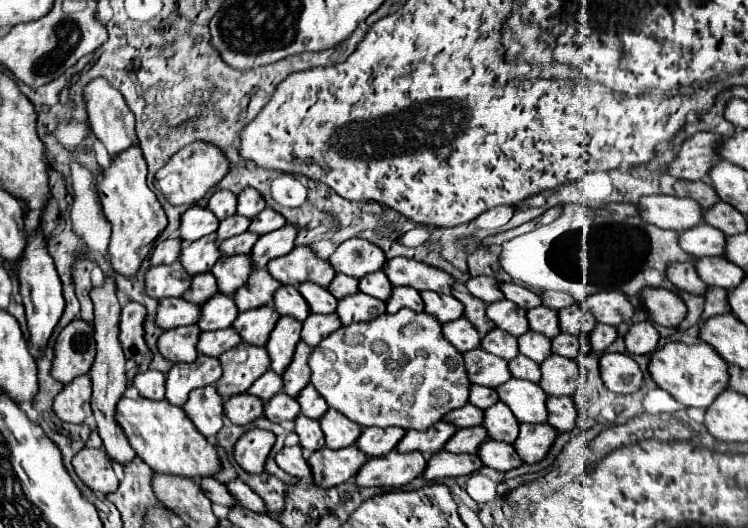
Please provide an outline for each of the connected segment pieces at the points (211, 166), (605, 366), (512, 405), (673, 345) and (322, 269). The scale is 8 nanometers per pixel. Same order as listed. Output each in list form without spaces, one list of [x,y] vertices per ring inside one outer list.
[[[192,142],[176,152],[170,162],[156,172],[156,190],[166,196],[170,204],[196,204],[210,188],[214,188],[230,170],[230,162],[214,144],[208,142]]]
[[[610,354],[600,358],[600,374],[608,390],[618,394],[632,394],[640,390],[644,376],[630,354]]]
[[[510,378],[502,386],[498,386],[496,392],[498,398],[514,412],[518,422],[530,422],[530,424],[546,422],[548,418],[546,394],[538,384],[530,380]]]
[[[668,342],[664,348],[652,354],[648,370],[654,382],[658,384],[658,388],[670,392],[686,408],[688,406],[700,406],[700,408],[710,406],[710,402],[714,402],[714,398],[718,398],[718,394],[726,390],[726,378],[730,376],[726,374],[728,364],[724,362],[724,358],[706,342],[698,342],[692,346],[684,342]]]
[[[296,246],[290,254],[270,260],[268,272],[282,284],[310,280],[320,286],[330,286],[330,282],[336,276],[336,270],[330,268],[330,262],[316,256],[316,252],[310,246]]]

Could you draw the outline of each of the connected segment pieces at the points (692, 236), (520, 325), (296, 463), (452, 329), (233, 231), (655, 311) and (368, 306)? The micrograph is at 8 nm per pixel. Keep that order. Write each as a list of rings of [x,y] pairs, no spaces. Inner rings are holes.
[[[702,222],[680,234],[680,246],[694,258],[722,256],[726,252],[726,236],[714,230],[714,226],[706,226],[706,222]]]
[[[500,300],[490,304],[486,314],[498,328],[510,332],[512,336],[522,336],[526,334],[526,330],[530,330],[526,322],[526,310],[522,310],[520,306],[514,306],[514,302],[510,300]]]
[[[286,446],[276,454],[276,464],[286,470],[288,474],[296,476],[296,478],[304,478],[310,476],[310,466],[302,456],[302,448],[300,446]]]
[[[466,318],[446,322],[442,330],[446,340],[450,340],[460,352],[468,352],[480,346],[480,334],[478,330],[474,330],[474,326],[470,326],[470,322],[466,322]]]
[[[234,214],[234,216],[226,218],[226,220],[222,220],[220,226],[218,226],[218,230],[216,230],[218,240],[226,240],[226,238],[232,238],[232,236],[238,236],[238,234],[246,232],[248,226],[250,226],[250,222],[252,222],[250,218],[240,216],[240,214]]]
[[[646,288],[642,290],[642,300],[652,322],[678,328],[678,324],[686,318],[686,304],[678,294],[666,288]]]
[[[358,292],[350,298],[342,298],[338,302],[338,308],[336,308],[336,314],[340,316],[344,326],[354,324],[354,322],[372,320],[384,312],[386,312],[386,304],[382,300],[374,300],[362,292]]]

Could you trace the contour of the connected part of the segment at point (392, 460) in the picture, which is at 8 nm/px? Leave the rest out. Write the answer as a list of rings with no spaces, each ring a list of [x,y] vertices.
[[[392,450],[380,458],[368,458],[368,462],[356,474],[358,486],[404,486],[420,476],[426,468],[424,454],[410,452],[398,454]]]

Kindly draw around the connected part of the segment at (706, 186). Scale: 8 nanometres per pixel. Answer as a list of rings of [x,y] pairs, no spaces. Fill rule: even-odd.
[[[678,180],[674,184],[674,192],[676,192],[676,196],[696,200],[704,210],[708,210],[710,206],[714,206],[718,202],[718,194],[716,194],[714,186],[710,182],[702,182],[702,180],[700,182]]]

